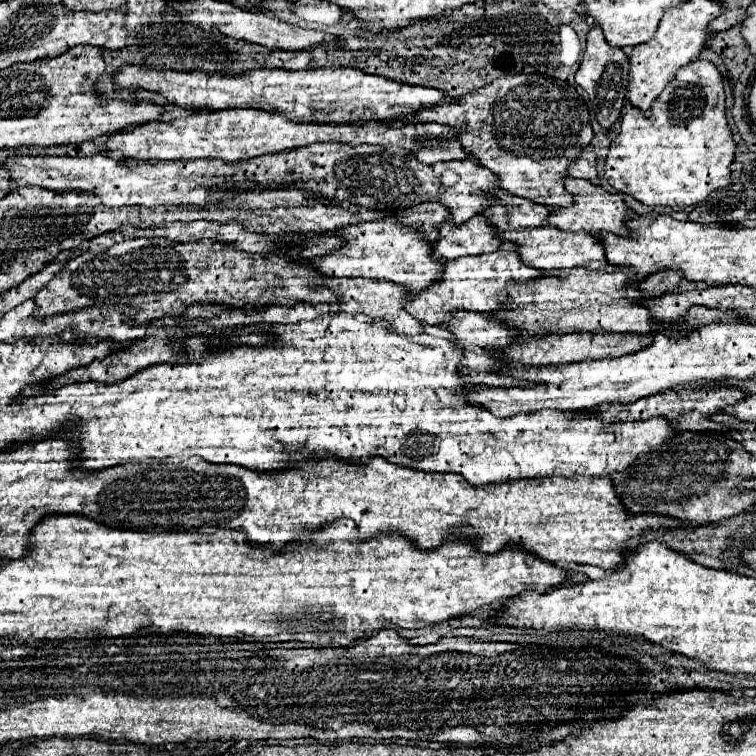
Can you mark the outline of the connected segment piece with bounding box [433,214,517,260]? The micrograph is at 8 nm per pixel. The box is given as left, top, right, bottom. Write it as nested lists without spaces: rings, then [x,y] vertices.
[[[483,214],[473,216],[473,220],[461,226],[443,222],[439,232],[441,238],[439,242],[433,244],[433,250],[437,252],[437,256],[445,260],[455,260],[461,256],[477,256],[495,250],[517,250],[517,244],[499,238],[499,230]]]

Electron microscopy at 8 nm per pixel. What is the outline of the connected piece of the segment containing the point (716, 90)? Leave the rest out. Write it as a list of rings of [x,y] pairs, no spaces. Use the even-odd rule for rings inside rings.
[[[695,60],[689,68],[677,72],[673,84],[653,104],[653,114],[645,116],[637,108],[629,108],[621,118],[619,136],[613,140],[605,158],[605,176],[617,192],[631,194],[643,204],[671,206],[673,210],[685,210],[701,204],[713,190],[731,184],[731,162],[735,158],[735,142],[725,118],[725,90],[723,76],[715,64],[707,60]]]

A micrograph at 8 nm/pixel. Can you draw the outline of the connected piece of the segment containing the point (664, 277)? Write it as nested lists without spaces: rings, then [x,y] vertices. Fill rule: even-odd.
[[[662,269],[648,276],[639,287],[648,296],[659,297],[661,294],[676,292],[682,276],[680,271]]]

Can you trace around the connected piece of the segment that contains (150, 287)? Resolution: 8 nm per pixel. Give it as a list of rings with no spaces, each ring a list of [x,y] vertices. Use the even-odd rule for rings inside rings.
[[[133,238],[125,240],[121,244],[111,246],[105,252],[85,252],[83,256],[77,256],[69,260],[59,274],[53,276],[53,280],[37,292],[33,298],[37,308],[33,312],[35,318],[45,318],[53,314],[63,312],[77,312],[83,308],[135,308],[137,314],[133,318],[133,324],[147,324],[155,318],[163,318],[167,314],[179,316],[185,306],[205,300],[205,302],[219,302],[219,304],[233,304],[233,308],[241,308],[245,304],[253,306],[271,306],[271,304],[295,304],[295,302],[333,302],[333,290],[329,286],[313,288],[311,282],[323,280],[321,274],[311,270],[309,266],[297,266],[285,256],[277,254],[247,254],[243,250],[237,250],[233,244],[213,242],[213,240],[195,240],[189,244],[173,242],[167,238]]]

